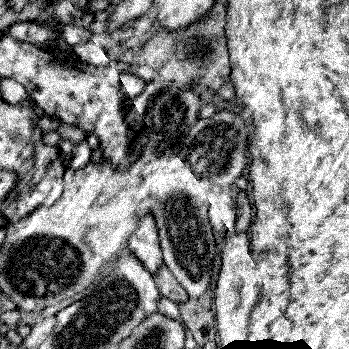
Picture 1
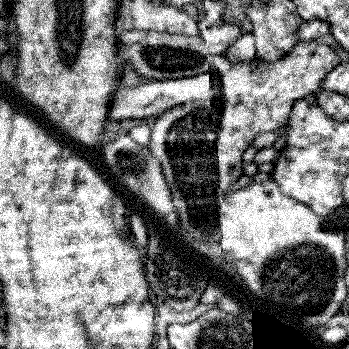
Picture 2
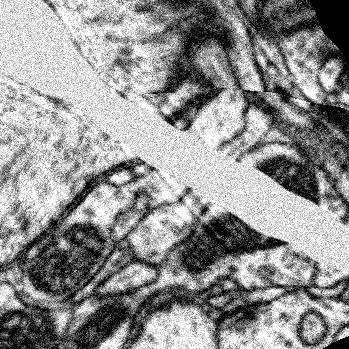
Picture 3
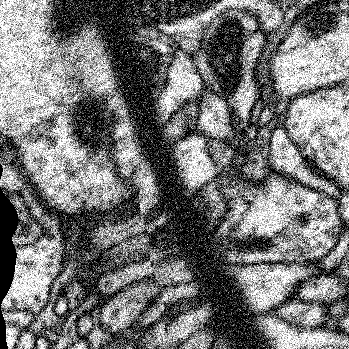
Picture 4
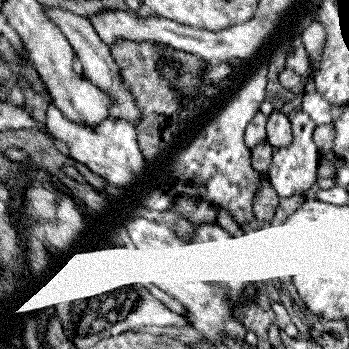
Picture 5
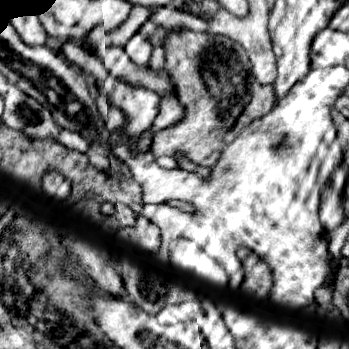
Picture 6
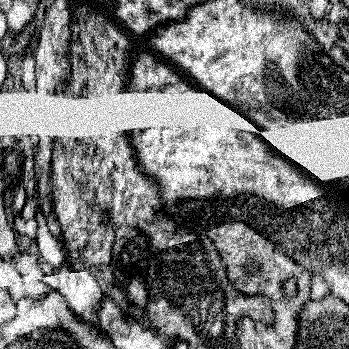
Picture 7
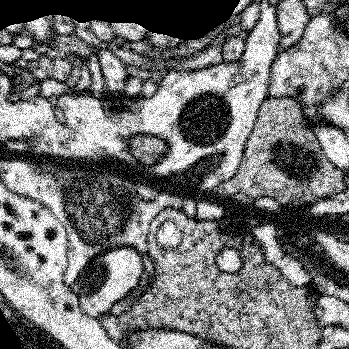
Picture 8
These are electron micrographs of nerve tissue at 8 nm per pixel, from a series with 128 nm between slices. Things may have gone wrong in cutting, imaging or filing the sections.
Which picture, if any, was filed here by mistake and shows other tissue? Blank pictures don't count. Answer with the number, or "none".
7

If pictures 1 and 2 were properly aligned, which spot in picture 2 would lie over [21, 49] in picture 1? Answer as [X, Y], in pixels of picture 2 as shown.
[301, 55]

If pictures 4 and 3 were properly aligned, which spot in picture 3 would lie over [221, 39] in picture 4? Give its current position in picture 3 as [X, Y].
[104, 320]

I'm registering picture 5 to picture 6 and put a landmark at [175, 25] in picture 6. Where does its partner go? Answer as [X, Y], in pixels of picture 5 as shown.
[118, 36]

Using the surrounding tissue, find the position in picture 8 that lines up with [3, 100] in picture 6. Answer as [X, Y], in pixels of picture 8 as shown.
[342, 334]

